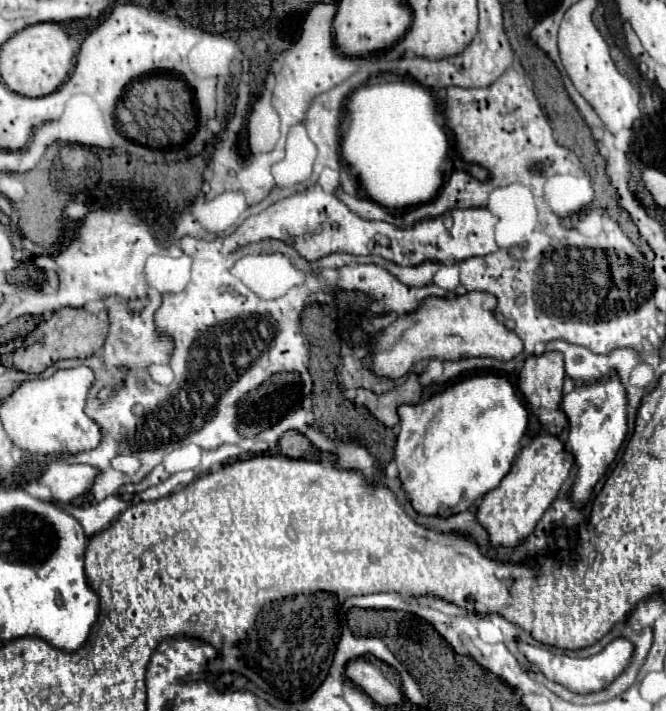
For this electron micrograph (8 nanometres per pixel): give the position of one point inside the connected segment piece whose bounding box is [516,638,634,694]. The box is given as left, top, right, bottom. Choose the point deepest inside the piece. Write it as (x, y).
(588, 675)

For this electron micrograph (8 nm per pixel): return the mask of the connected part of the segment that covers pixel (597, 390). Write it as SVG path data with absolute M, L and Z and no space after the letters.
M610 374L606 384L576 384L574 390L562 398L560 410L568 416L570 436L566 440L568 452L576 456L574 480L570 484L570 500L576 508L584 508L594 484L616 458L616 452L626 436L626 390L616 374Z

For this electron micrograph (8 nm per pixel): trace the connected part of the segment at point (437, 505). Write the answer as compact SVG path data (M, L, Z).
M474 376L430 400L414 406L400 406L400 432L396 438L394 460L400 470L400 482L412 508L422 516L454 516L472 508L486 492L496 488L510 472L520 440L528 426L528 410L516 388L502 376Z

